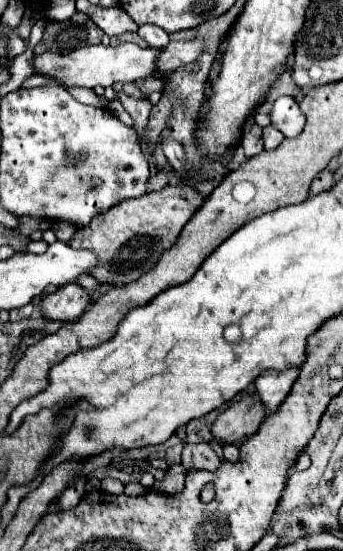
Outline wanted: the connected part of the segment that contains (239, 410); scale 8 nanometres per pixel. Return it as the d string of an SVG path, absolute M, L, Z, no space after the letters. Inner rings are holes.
M245 396L225 412L221 412L211 424L213 440L219 444L235 444L247 436L253 436L265 418L265 408L259 398Z

